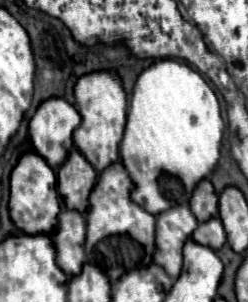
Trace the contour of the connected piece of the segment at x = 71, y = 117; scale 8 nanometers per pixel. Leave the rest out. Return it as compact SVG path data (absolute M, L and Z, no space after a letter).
M61 97L47 99L39 105L29 121L29 135L37 153L59 169L73 149L73 131L81 125L77 109Z

